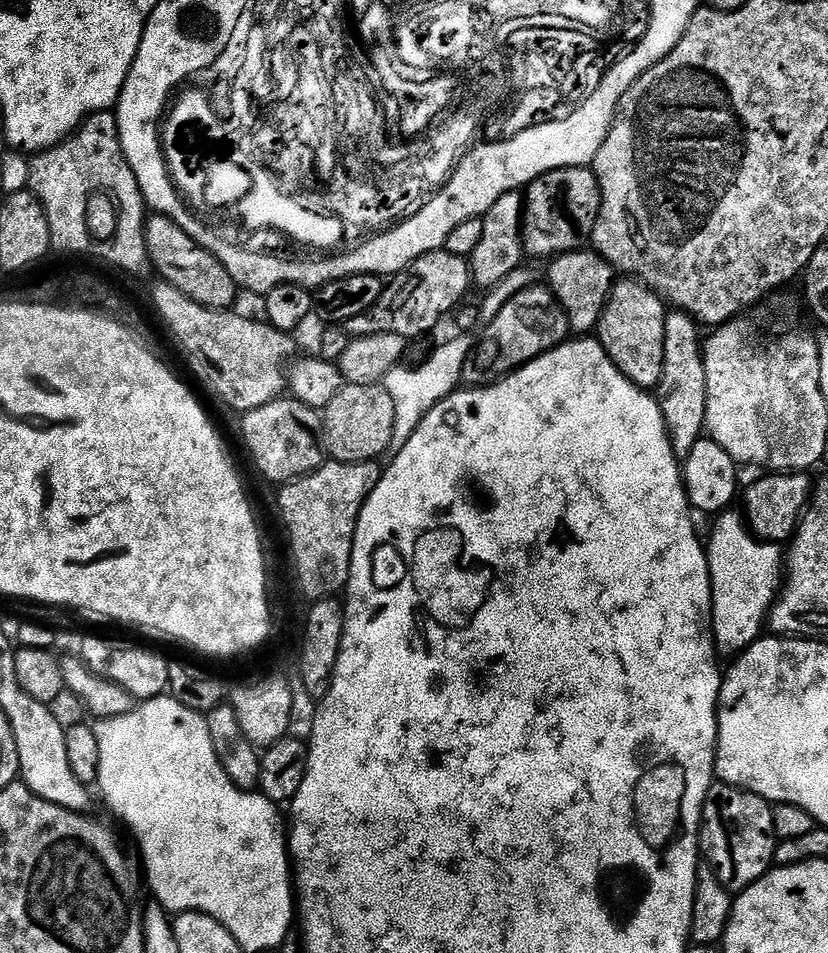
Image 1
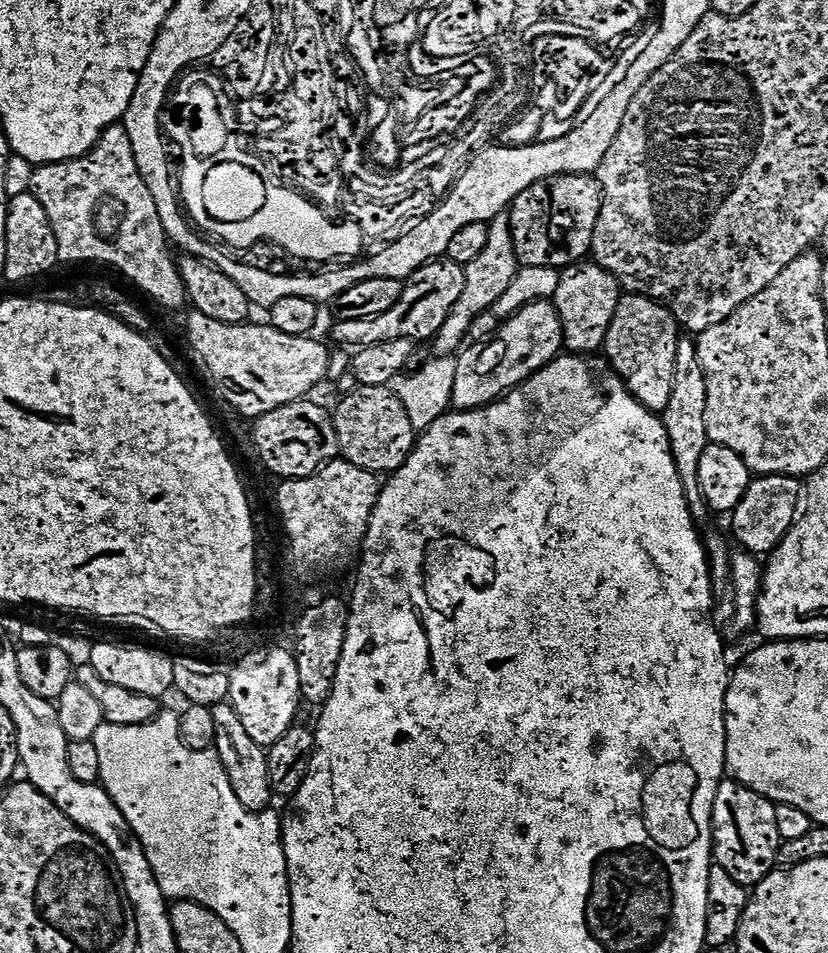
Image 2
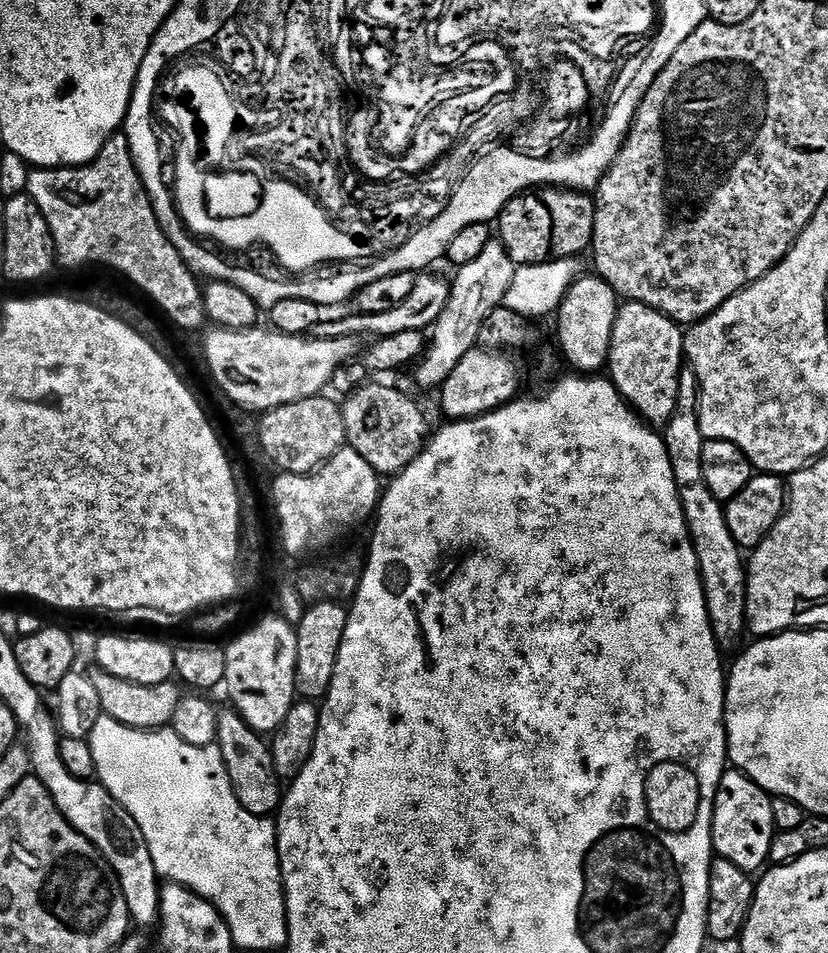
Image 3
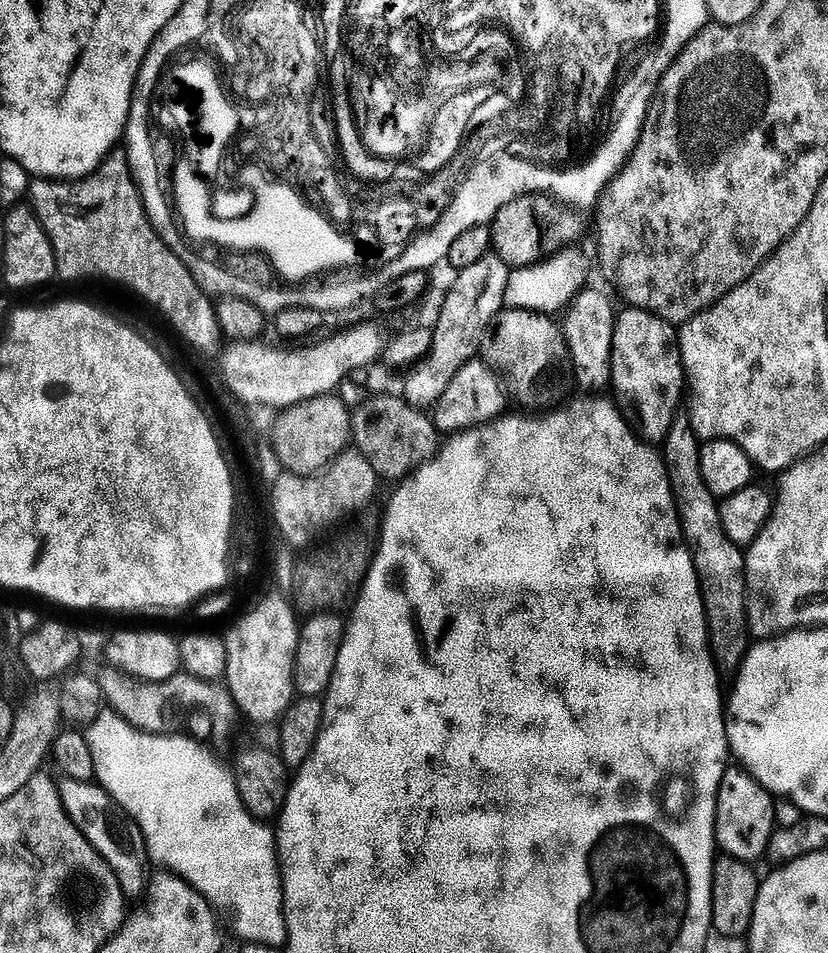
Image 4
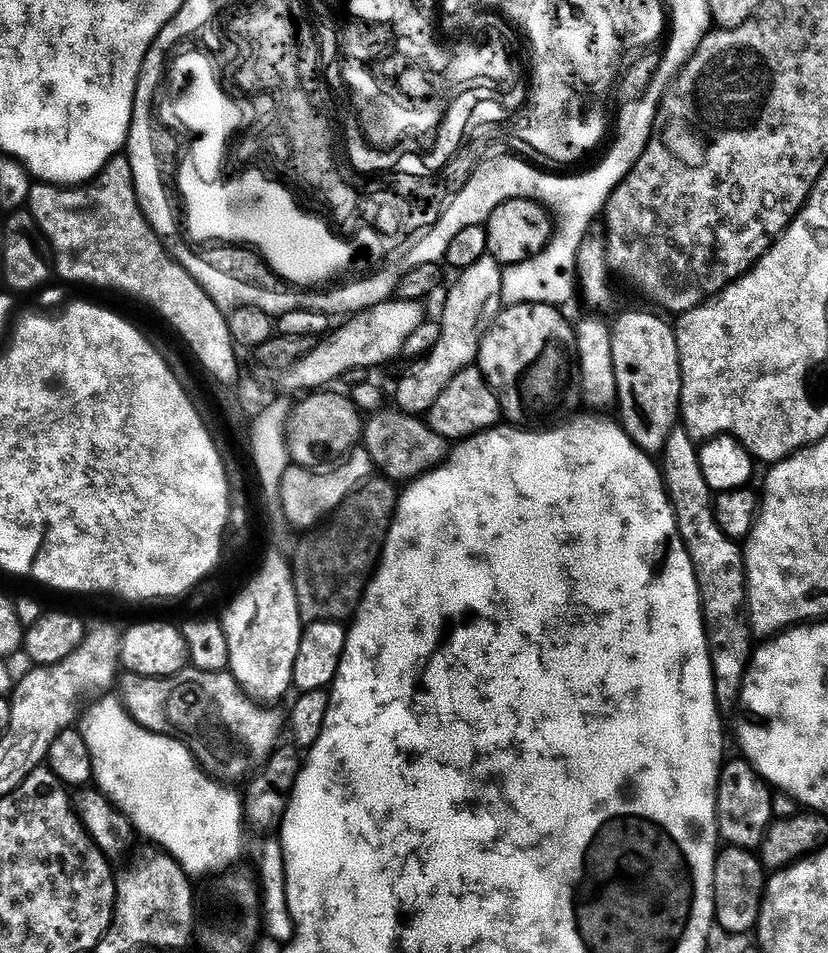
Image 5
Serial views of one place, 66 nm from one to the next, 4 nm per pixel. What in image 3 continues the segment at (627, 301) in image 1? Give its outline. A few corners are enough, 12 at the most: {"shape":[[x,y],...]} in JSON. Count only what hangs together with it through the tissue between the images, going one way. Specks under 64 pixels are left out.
{"shape":[[619,305],[607,371],[649,425],[676,413],[685,329]]}

